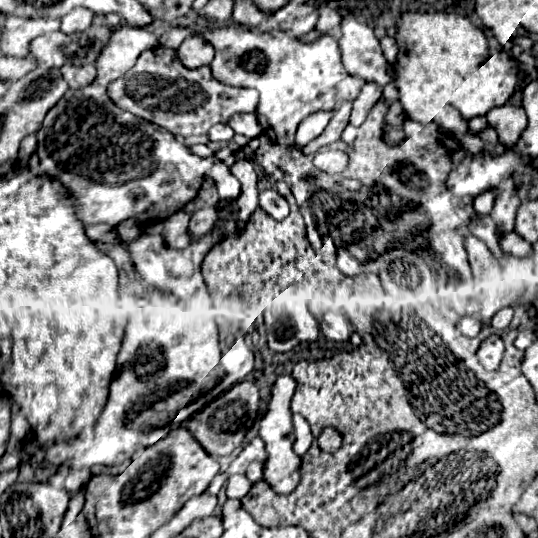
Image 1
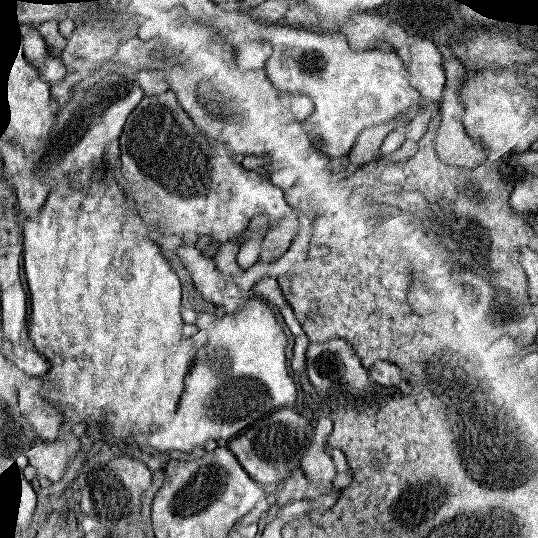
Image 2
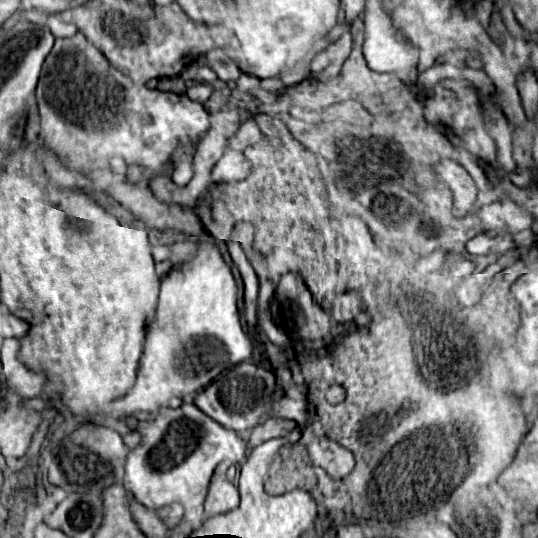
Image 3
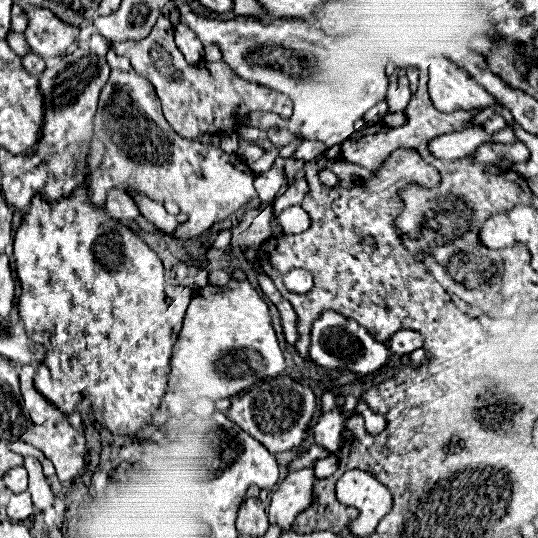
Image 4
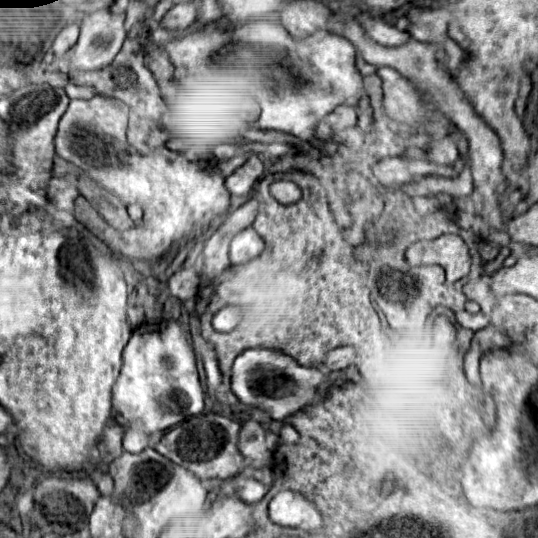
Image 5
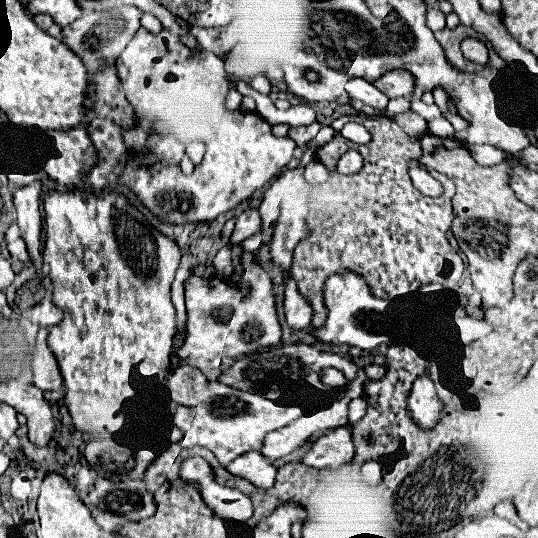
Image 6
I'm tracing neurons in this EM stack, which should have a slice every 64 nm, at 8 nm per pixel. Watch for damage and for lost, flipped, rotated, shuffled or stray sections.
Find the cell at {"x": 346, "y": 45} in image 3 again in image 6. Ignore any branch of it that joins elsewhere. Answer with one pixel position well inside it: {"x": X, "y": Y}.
{"x": 400, "y": 83}

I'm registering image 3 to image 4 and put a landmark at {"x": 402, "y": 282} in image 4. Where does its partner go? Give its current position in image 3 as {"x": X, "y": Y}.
{"x": 329, "y": 224}

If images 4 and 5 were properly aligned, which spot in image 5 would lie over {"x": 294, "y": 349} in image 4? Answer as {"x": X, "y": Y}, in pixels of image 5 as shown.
{"x": 214, "y": 386}

